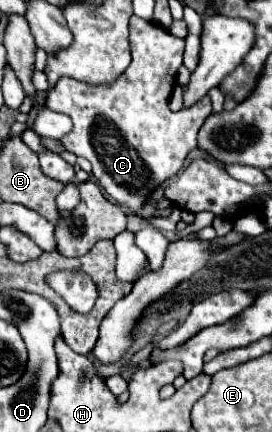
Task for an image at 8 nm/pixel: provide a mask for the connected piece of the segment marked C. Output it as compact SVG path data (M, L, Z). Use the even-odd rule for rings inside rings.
M131 16L129 42L133 62L115 84L99 88L63 78L49 92L45 104L73 120L73 130L61 140L63 146L87 158L93 164L93 176L107 194L119 206L137 214L155 188L183 168L187 152L195 148L195 136L203 120L211 114L211 100L203 96L191 108L181 112L169 110L169 96L183 60L183 38L173 36L155 22Z

